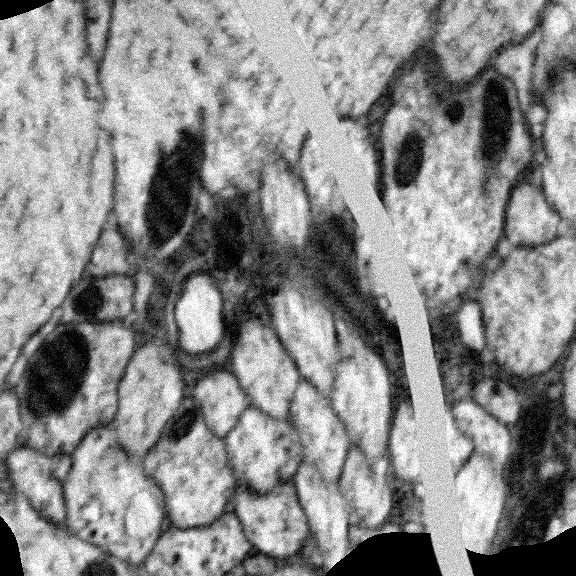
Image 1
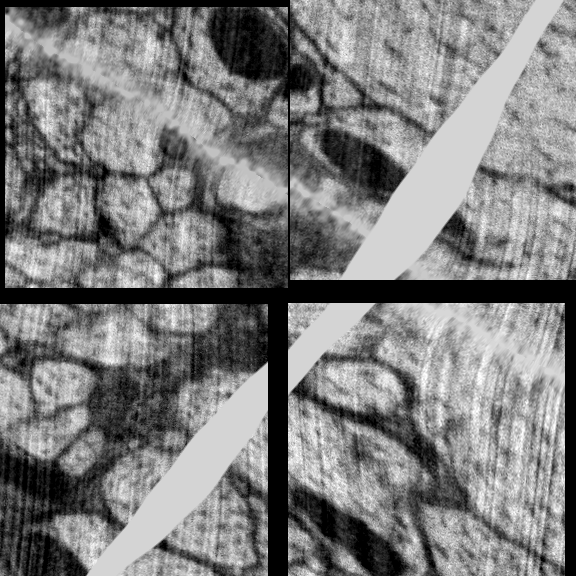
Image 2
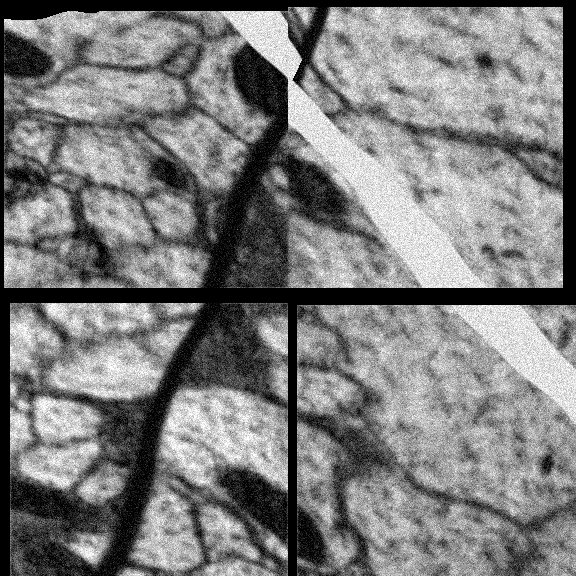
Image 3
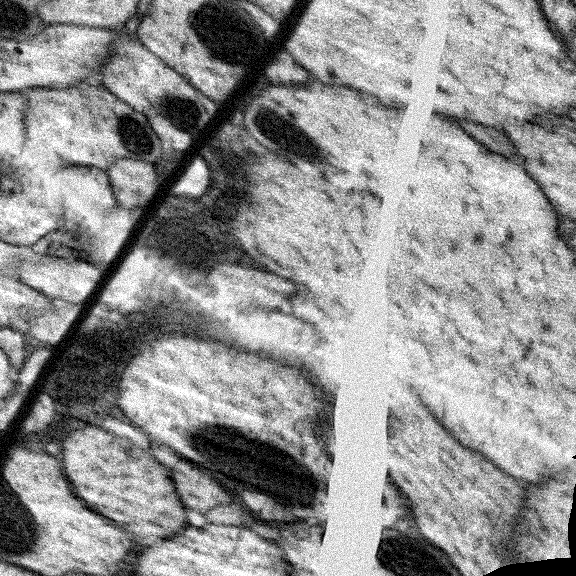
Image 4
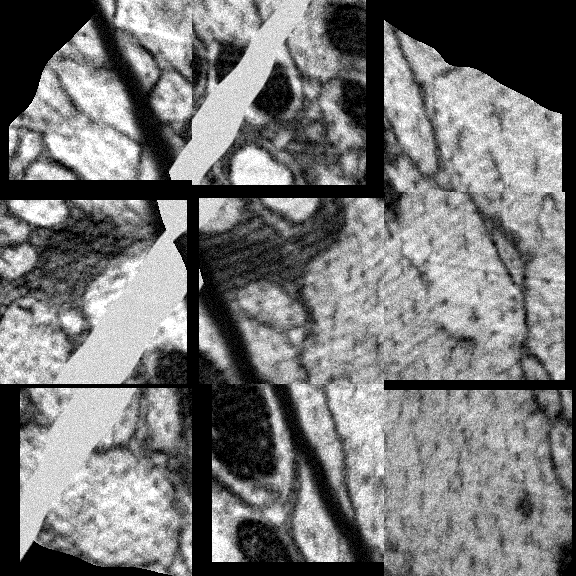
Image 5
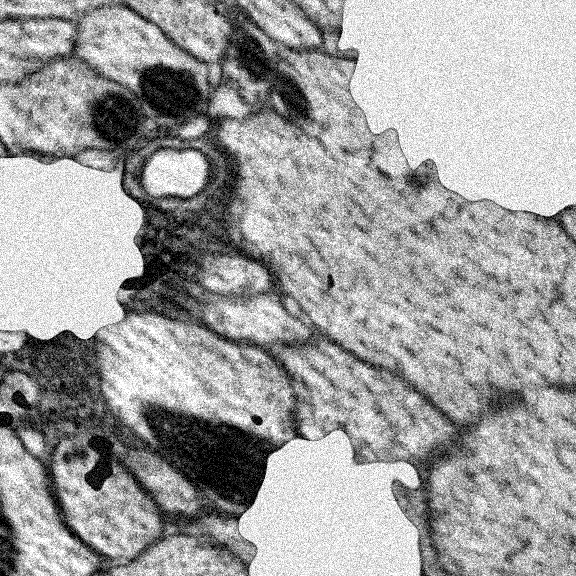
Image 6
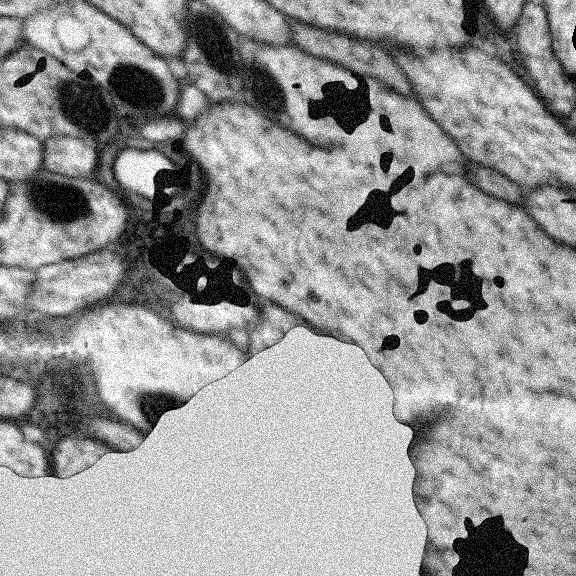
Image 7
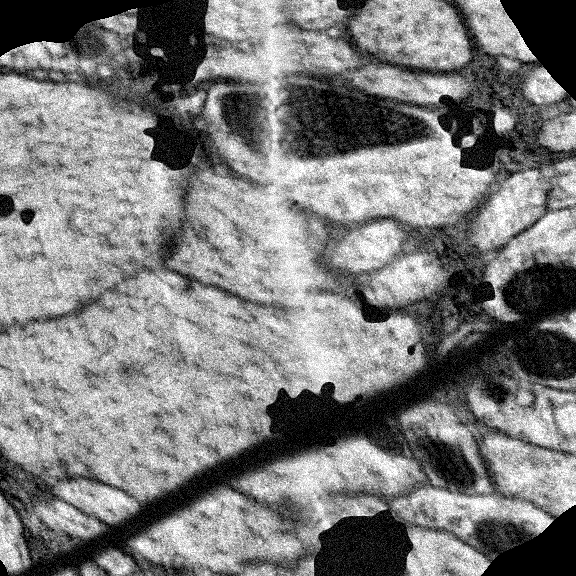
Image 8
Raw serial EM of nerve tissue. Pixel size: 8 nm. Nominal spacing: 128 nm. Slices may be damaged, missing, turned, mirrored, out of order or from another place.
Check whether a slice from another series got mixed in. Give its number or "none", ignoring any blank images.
none

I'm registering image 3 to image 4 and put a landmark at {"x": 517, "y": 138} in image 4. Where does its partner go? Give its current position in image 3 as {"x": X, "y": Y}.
{"x": 540, "y": 141}

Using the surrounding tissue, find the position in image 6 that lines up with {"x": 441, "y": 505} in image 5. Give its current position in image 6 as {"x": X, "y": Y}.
{"x": 530, "y": 336}

